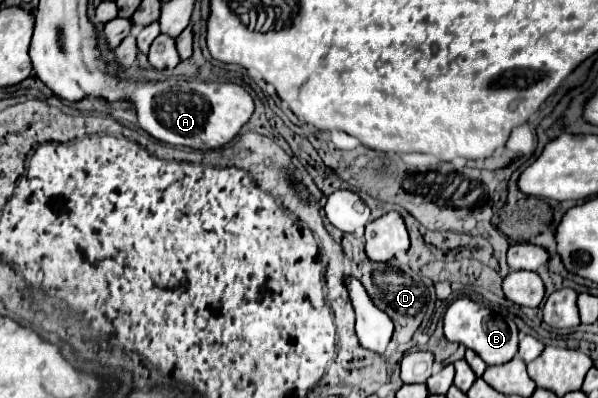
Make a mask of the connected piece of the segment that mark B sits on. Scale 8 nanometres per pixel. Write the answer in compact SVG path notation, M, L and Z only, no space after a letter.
M462 297L454 301L446 315L444 315L444 335L448 341L456 341L466 345L468 349L476 351L488 365L502 365L508 363L518 353L518 327L512 319L504 319L490 311L484 305L478 305L470 301L468 297Z

